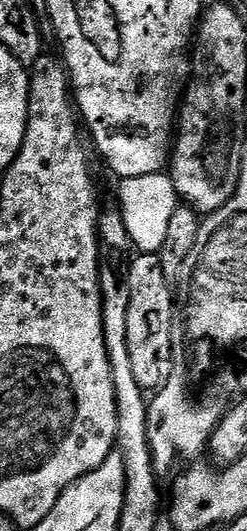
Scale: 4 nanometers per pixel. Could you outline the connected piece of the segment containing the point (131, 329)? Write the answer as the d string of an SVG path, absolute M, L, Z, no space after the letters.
M138 254L134 256L134 260L128 266L128 288L130 289L130 299L128 300L128 352L132 359L132 372L136 376L136 384L140 384L140 388L147 392L157 392L164 388L164 384L168 384L168 376L172 376L174 371L174 327L176 325L176 294L170 291L170 282L166 279L168 270L162 264L158 254Z

